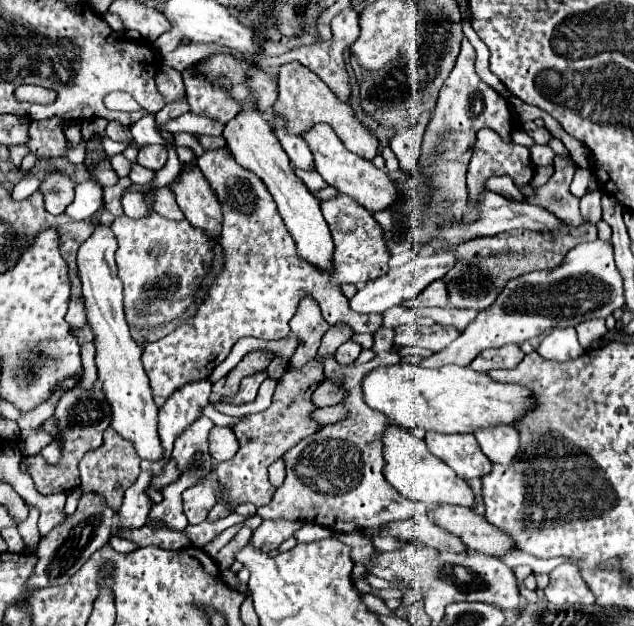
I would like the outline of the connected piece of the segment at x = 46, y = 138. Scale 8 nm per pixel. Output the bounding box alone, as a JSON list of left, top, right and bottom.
[27,118,63,158]

